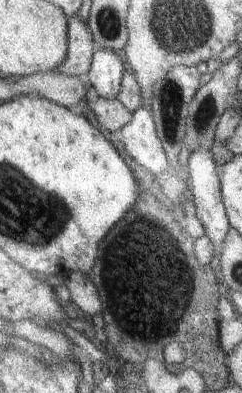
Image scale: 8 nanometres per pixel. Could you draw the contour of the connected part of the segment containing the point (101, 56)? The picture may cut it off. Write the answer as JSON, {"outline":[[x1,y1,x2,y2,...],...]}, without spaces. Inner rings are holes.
{"outline":[[98,48,85,79,95,89,98,97,118,100,122,80,128,70,130,70,129,65,123,54]]}

